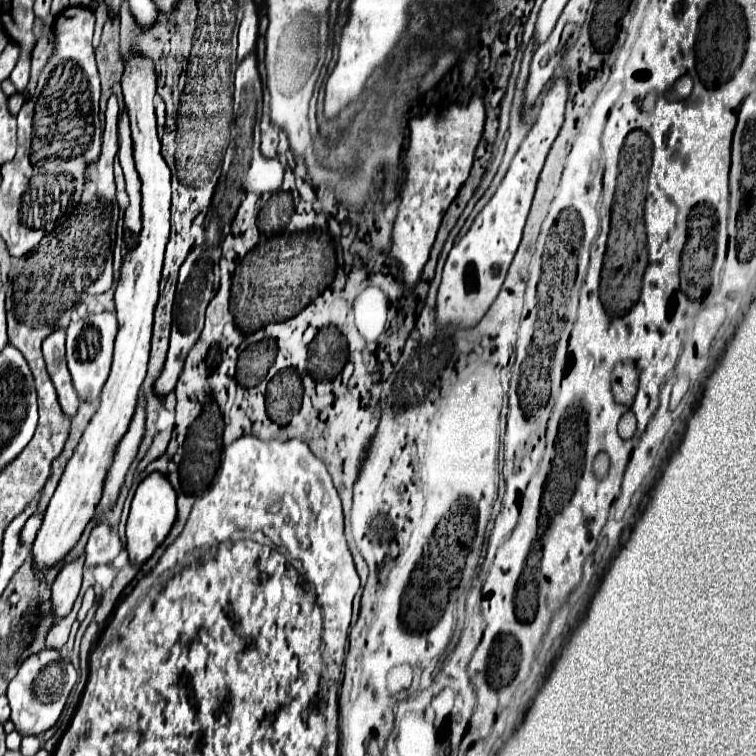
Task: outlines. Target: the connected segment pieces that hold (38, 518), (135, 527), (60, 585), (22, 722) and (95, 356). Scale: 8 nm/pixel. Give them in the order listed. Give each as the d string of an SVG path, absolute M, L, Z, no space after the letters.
M44 512L35 513L25 523L23 531L21 532L21 543L26 547L30 547L34 542L36 534L42 524L43 517Z
M151 473L139 483L133 503L131 503L131 513L127 519L129 561L141 567L155 553L155 549L165 541L167 533L171 531L175 523L175 517L177 517L177 507L175 507L175 491L171 483L161 473Z
M79 555L71 563L65 563L57 579L53 581L53 607L51 609L55 613L55 621L59 621L71 611L79 595L81 579L83 579L83 563L85 563L83 555Z
M43 649L37 655L31 655L17 671L15 679L9 683L7 699L11 707L11 721L19 735L41 735L51 729L63 707L65 701L75 685L75 669L73 665L61 657L55 649Z
M109 311L71 321L67 329L67 365L71 371L73 387L81 401L95 401L99 397L105 385L105 377L109 377L115 335L117 335L117 319Z

